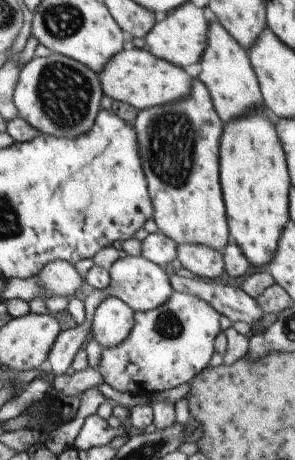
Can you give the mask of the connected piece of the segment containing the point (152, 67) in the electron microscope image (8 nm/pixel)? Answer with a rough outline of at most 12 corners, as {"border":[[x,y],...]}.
{"border":[[135,47],[100,72],[104,94],[139,111],[186,99],[194,79]]}

